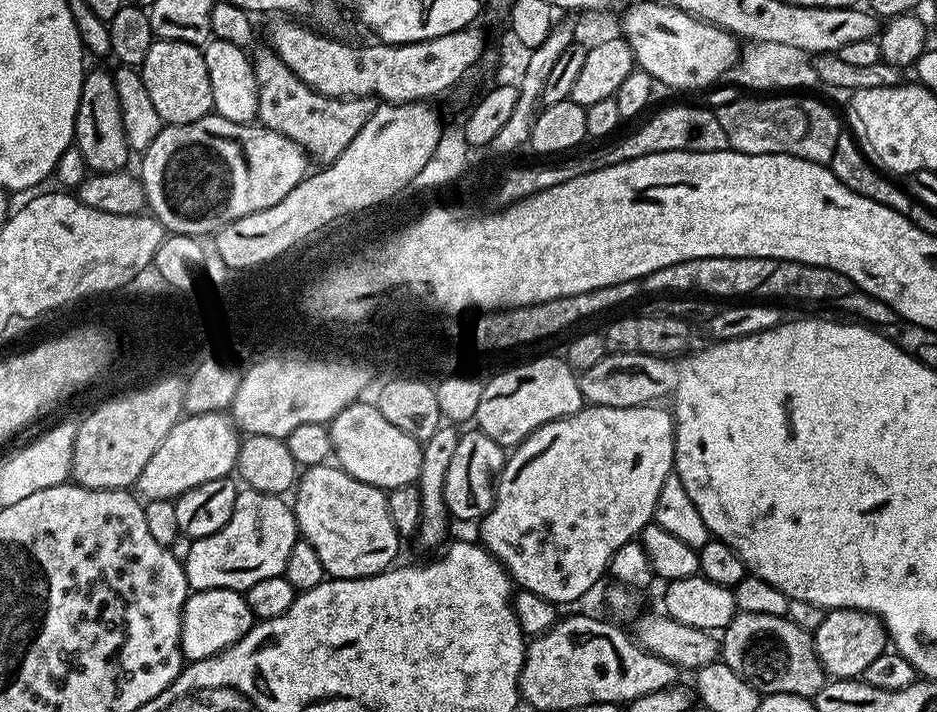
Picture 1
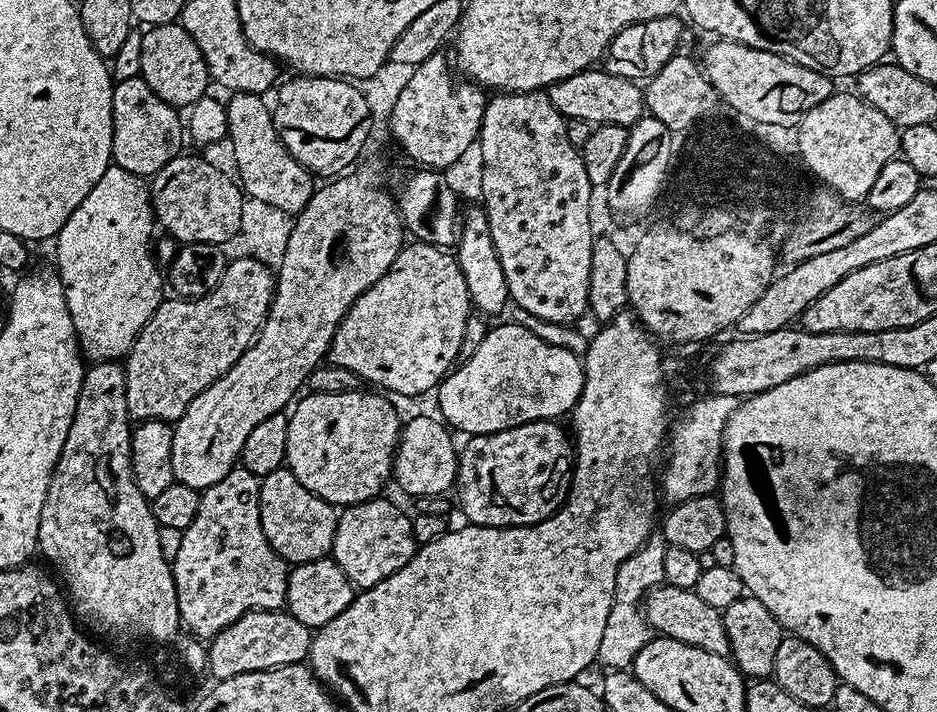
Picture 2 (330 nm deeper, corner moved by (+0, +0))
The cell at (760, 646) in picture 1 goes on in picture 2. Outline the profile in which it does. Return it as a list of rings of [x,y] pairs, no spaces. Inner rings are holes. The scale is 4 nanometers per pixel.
[[[663,583],[644,597],[642,611],[653,633],[669,636],[671,640],[701,648],[710,654],[729,655],[726,626],[721,609],[702,602],[702,598],[698,598],[695,590]]]

